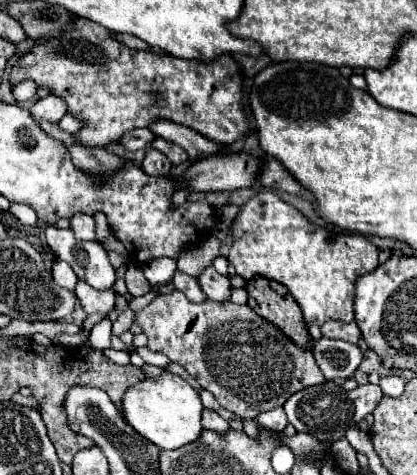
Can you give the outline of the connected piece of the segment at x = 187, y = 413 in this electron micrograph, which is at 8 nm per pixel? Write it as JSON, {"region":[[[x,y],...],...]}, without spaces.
{"region":[[[162,372],[156,378],[144,378],[122,396],[124,420],[146,440],[156,444],[160,450],[176,450],[184,444],[190,444],[202,432],[200,414],[202,404],[196,390],[180,376]]]}

